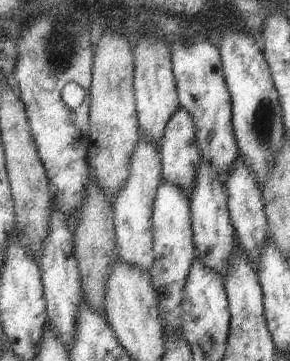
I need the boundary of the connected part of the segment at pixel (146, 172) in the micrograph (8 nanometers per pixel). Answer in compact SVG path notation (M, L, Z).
M140 136L140 144L132 158L132 173L128 184L113 200L114 222L116 223L117 255L131 266L141 267L150 274L156 261L154 246L153 207L156 194L162 183L162 157L159 148Z

